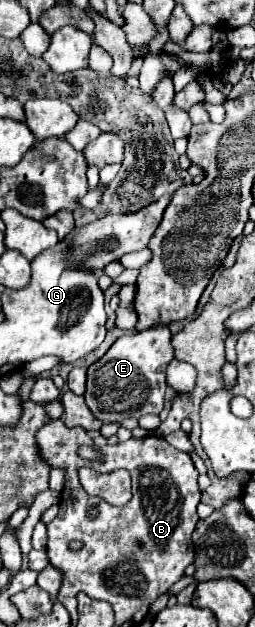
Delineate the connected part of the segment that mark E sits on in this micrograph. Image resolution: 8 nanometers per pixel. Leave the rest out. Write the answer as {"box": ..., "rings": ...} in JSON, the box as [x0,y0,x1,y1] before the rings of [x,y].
{"box":[86,326,174,422],"rings":[[[156,326],[134,334],[120,336],[110,350],[92,366],[88,366],[86,404],[102,422],[122,422],[128,416],[160,414],[166,392],[166,366],[174,358],[168,326]]]}

